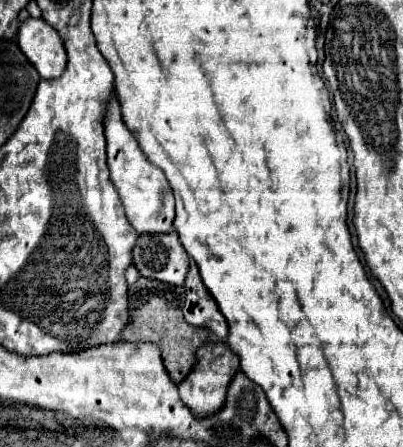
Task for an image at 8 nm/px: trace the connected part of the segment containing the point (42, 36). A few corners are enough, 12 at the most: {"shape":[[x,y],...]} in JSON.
{"shape":[[45,19],[21,23],[21,51],[41,79],[63,73],[67,55]]}

